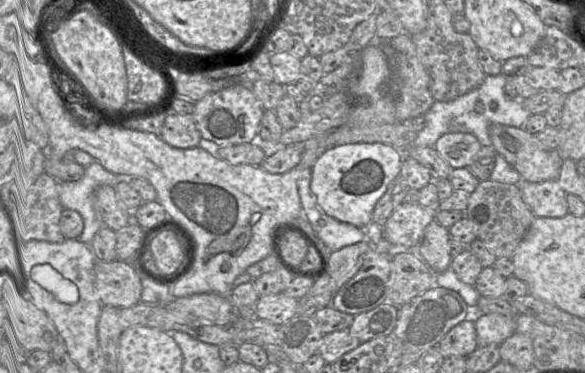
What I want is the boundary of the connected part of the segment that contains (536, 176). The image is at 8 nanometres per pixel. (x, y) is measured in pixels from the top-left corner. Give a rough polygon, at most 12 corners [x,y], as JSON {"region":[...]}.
{"region":[[492,124],[491,146],[522,182],[556,180],[563,159],[522,128]]}

